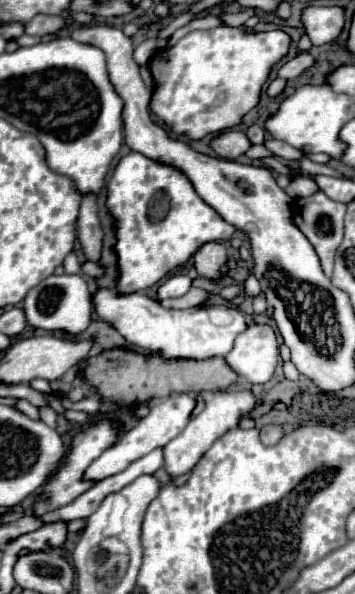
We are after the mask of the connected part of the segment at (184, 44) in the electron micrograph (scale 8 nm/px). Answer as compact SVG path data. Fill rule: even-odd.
M219 26L189 32L175 46L157 50L151 56L149 70L155 86L149 108L171 132L185 134L189 140L235 128L259 104L271 68L287 56L289 46L291 36L283 30L247 32L243 28Z

